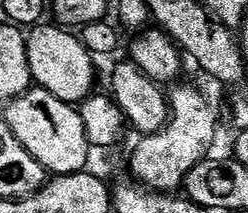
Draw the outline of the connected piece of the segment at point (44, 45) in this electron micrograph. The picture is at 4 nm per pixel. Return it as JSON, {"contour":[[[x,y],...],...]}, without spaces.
{"contour":[[[40,23],[26,34],[32,82],[38,88],[49,91],[49,95],[57,95],[57,99],[78,106],[92,96],[96,58],[83,46],[82,40],[76,34],[75,37],[71,34],[74,32],[55,23],[47,24]]]}

